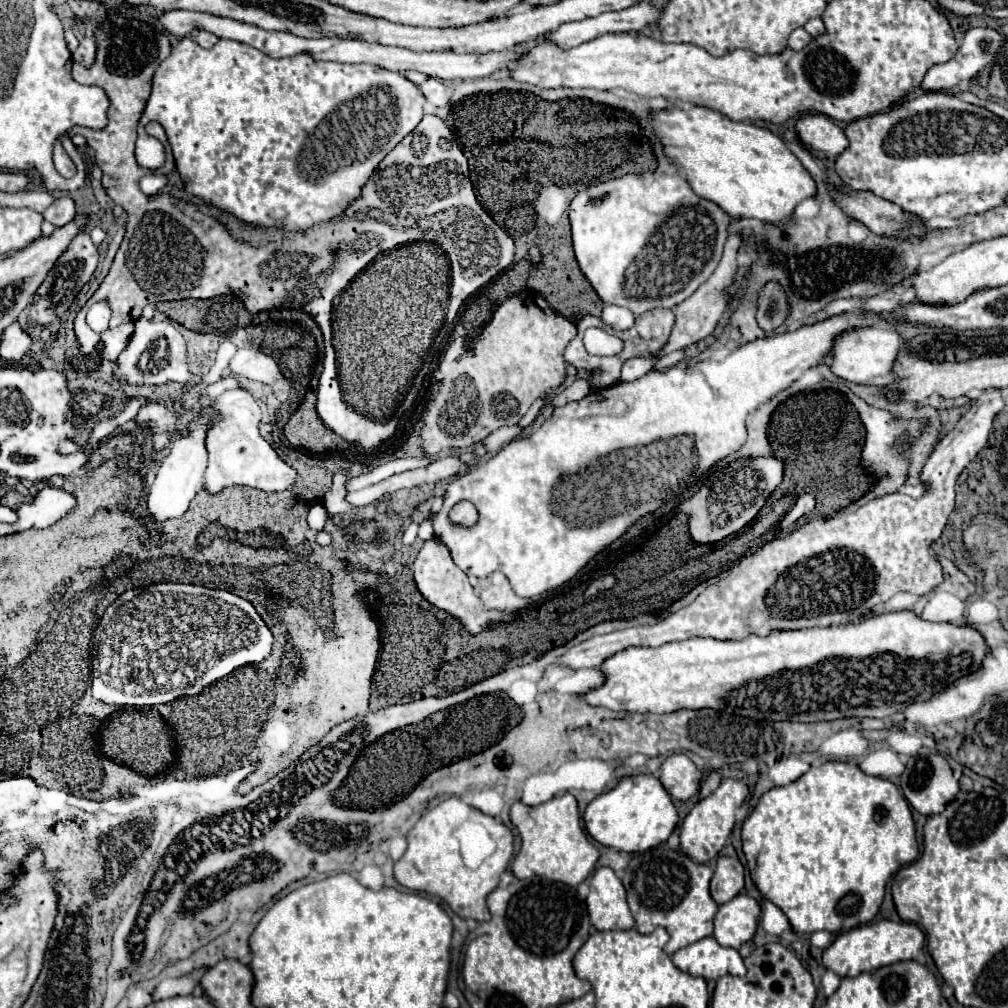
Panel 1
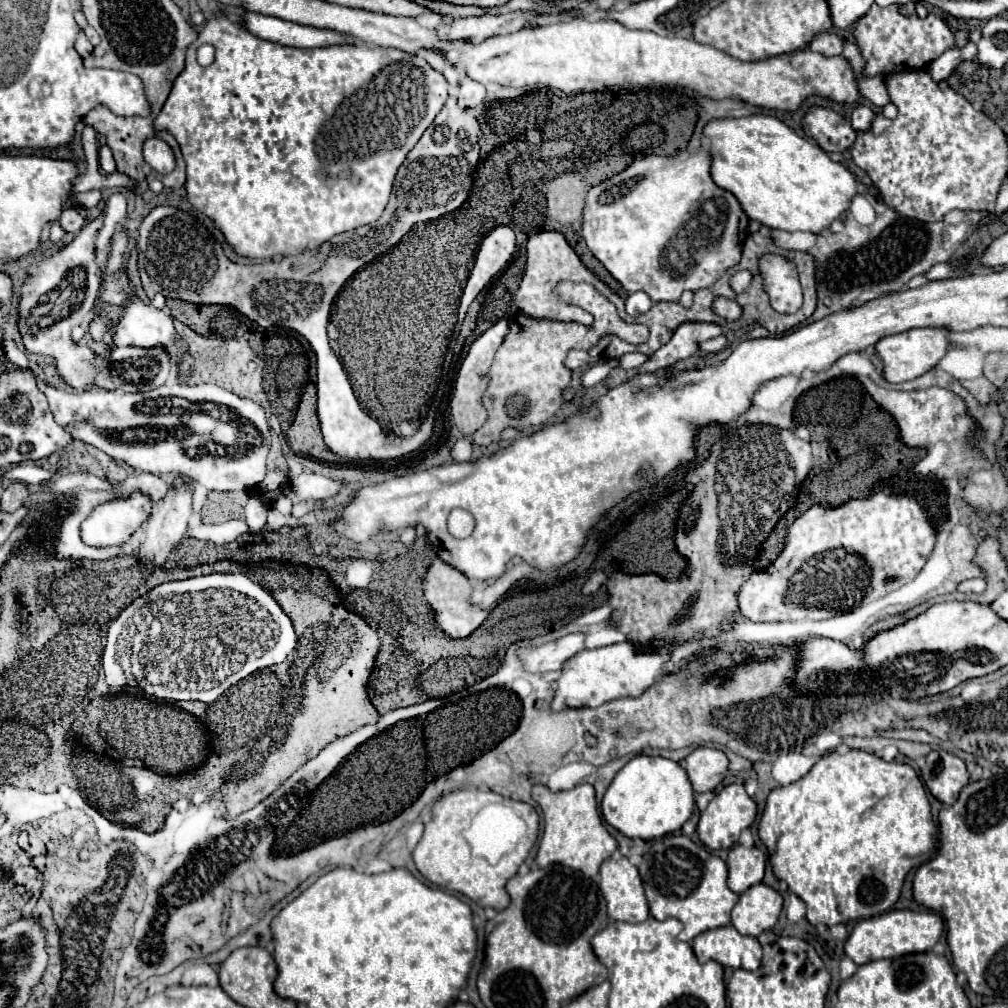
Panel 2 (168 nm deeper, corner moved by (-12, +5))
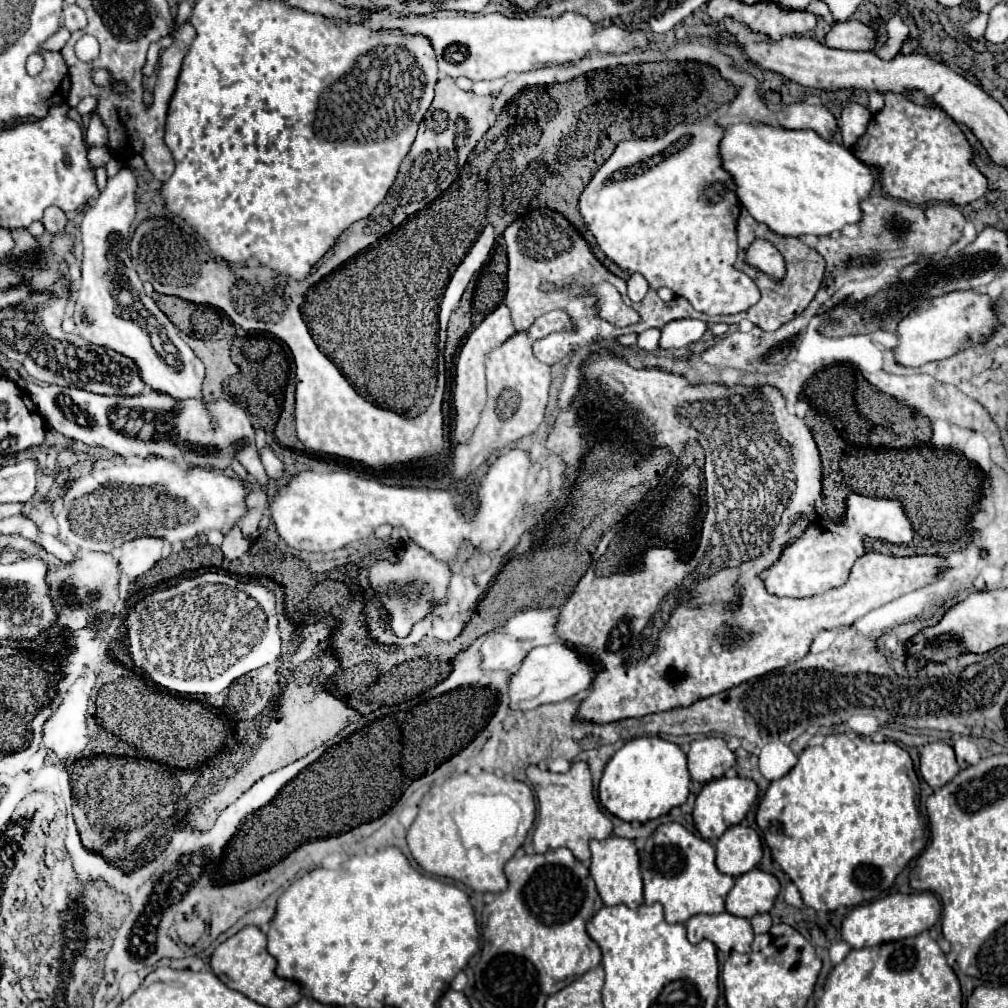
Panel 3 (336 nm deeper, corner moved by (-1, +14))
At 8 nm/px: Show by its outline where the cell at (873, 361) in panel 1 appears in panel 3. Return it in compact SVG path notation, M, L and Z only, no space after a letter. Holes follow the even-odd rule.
M974 290L950 292L942 298L930 300L924 304L924 308L914 310L898 324L900 344L894 348L894 354L904 366L922 366L932 360L950 358L968 346L988 342L996 334L998 326L996 300L992 300L988 294Z

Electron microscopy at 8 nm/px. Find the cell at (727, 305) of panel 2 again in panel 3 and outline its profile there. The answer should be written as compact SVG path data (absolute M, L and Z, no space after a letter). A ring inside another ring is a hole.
M698 120L692 124L682 122L656 140L624 140L600 166L580 196L580 214L610 260L620 268L640 272L654 290L662 286L670 288L676 296L686 298L698 312L708 316L738 314L760 300L756 284L734 268L740 202L736 182L730 172L724 170L718 154L724 132L726 128L714 120Z

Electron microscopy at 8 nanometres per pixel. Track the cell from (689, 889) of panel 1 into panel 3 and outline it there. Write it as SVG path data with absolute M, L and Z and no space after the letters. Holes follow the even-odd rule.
M670 822L670 824L660 824L654 834L646 840L646 844L640 850L640 868L642 868L642 878L644 878L644 898L646 904L660 902L664 906L664 918L670 924L676 922L686 922L690 916L696 914L718 914L724 912L724 900L730 888L734 886L734 878L728 874L718 872L716 862L714 862L714 848L700 836L692 834L686 830L682 824Z

